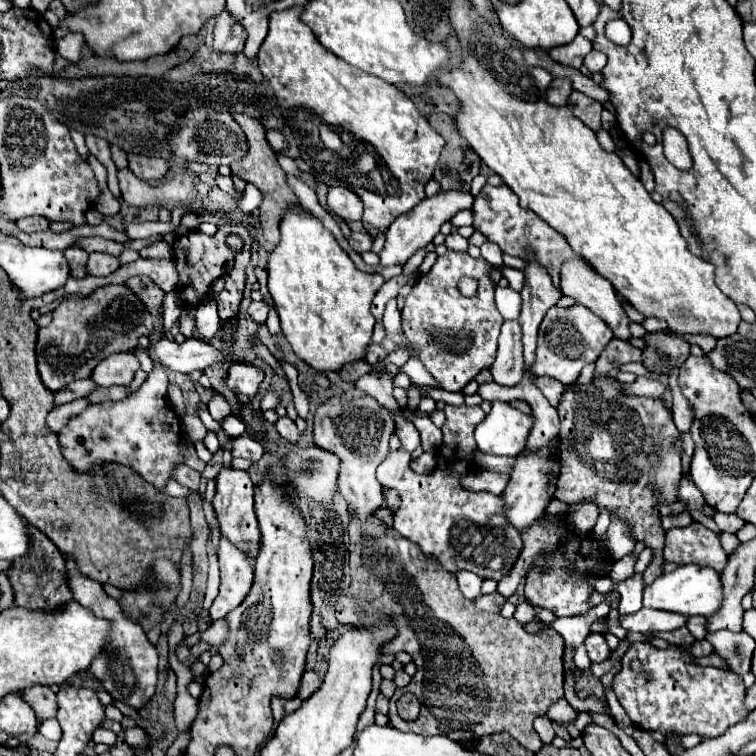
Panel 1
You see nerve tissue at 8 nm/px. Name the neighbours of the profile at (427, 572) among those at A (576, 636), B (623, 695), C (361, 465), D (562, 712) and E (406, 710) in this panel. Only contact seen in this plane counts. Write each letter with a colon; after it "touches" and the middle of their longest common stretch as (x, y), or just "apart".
A: touches (559, 634)
B: apart
C: touches (361, 521)
D: touches (551, 704)
E: touches (419, 706)

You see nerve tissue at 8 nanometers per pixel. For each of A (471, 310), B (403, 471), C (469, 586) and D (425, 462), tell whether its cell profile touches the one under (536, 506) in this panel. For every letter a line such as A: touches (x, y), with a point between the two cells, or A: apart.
A: apart
B: touches (506, 518)
C: apart
D: apart

